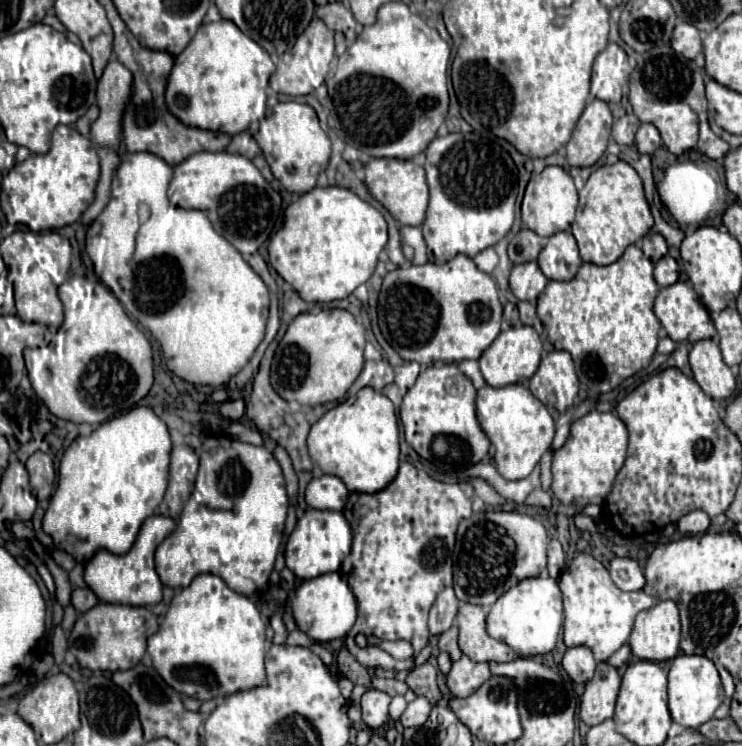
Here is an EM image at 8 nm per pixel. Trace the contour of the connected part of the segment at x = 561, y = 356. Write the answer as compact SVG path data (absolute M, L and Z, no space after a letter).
M554 350L544 354L538 372L530 378L530 392L546 406L564 412L578 396L578 378L568 352Z

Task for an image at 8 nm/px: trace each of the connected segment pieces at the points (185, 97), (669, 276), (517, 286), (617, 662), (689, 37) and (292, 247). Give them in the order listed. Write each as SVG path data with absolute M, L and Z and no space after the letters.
M230 20L208 22L198 28L188 48L184 48L184 52L176 58L176 64L170 72L166 86L166 104L168 110L188 126L234 136L238 132L248 130L248 126L256 120L254 106L258 100L264 100L266 106L266 88L272 72L274 72L274 64L268 52L262 46L258 46L254 40L250 40L246 34L242 34L236 24L232 24Z
M664 256L656 262L654 266L654 280L658 286L670 286L678 280L680 276L680 268L678 262L672 256Z
M536 262L518 264L510 272L510 288L518 300L526 300L534 304L546 284L548 284L548 278L540 272Z
M624 644L624 646L622 646L620 650L616 650L616 652L614 652L606 662L612 664L614 668L622 668L622 666L628 662L628 656L630 656L630 648Z
M686 22L676 24L674 32L672 32L672 48L676 52L680 52L682 56L694 58L698 52L702 52L700 48L700 32Z
M340 186L314 188L302 194L296 202L292 202L284 212L284 224L274 234L268 246L270 266L294 286L306 302L332 302L340 298L348 298L360 284L364 284L378 262L378 254L384 250L388 242L386 220L384 216L364 200L360 200L354 192Z

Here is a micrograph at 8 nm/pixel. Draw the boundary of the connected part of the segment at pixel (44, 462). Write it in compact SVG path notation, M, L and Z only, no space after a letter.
M34 452L28 462L26 462L26 470L30 474L30 484L32 484L32 494L38 496L38 490L44 486L50 488L54 482L54 468L52 468L52 460L48 454L44 452Z

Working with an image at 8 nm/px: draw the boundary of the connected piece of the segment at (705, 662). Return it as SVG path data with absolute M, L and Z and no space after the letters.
M688 654L676 656L668 672L668 696L670 696L668 708L676 724L692 730L706 724L708 720L712 720L716 708L722 704L720 676L716 666L706 656L688 656Z

